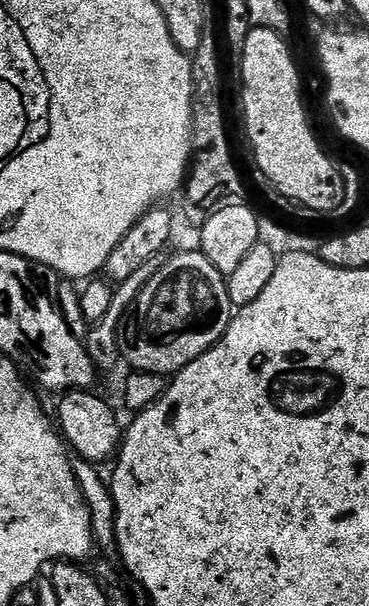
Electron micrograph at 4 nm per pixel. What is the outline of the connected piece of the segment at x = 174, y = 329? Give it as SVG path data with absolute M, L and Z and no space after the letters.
M199 249L184 250L161 265L160 271L140 289L140 295L124 311L124 318L116 328L121 359L125 363L128 361L133 371L171 376L216 345L228 330L233 317L234 307L228 295L225 275L220 274Z

